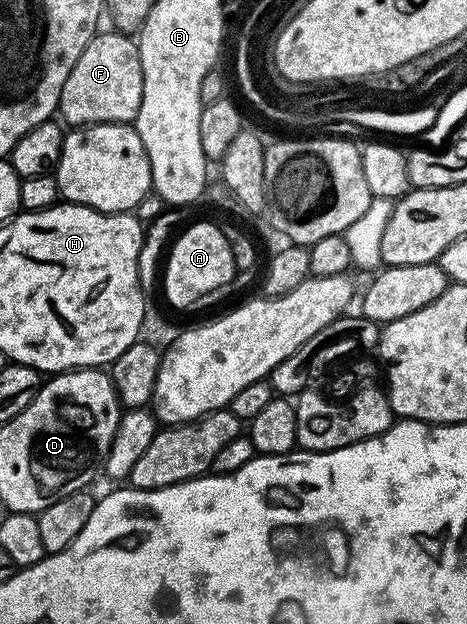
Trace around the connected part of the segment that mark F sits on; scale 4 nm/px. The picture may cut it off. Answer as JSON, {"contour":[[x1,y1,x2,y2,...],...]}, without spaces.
{"contour":[[119,30,104,31,97,31,84,47,82,58,74,62,74,70,70,70,66,86,62,86,58,116,65,125,132,124,138,114,138,106,142,106,139,43]]}

